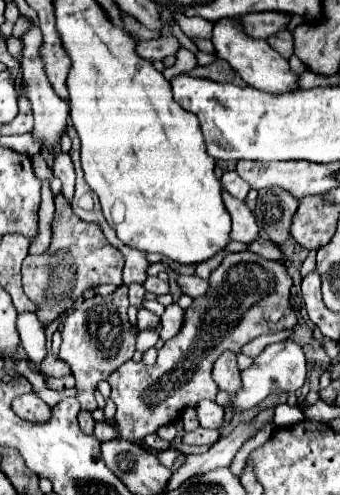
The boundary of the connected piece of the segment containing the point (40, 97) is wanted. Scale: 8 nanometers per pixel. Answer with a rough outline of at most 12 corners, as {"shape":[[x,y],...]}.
{"shape":[[42,33],[24,37],[24,87],[34,109],[32,135],[54,147],[68,103],[46,79]]}

